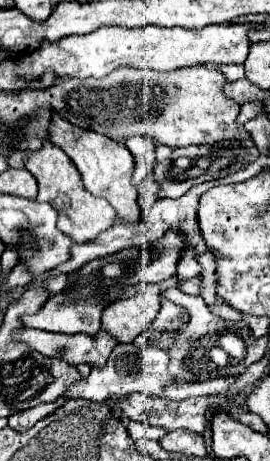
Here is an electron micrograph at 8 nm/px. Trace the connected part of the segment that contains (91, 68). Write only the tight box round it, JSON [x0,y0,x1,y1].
[16,24,250,78]

